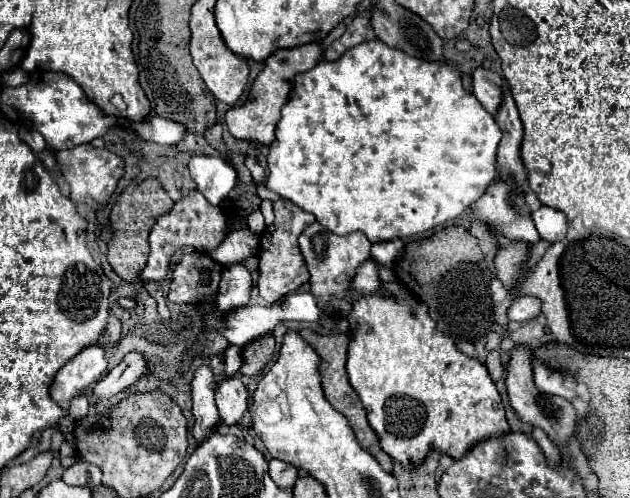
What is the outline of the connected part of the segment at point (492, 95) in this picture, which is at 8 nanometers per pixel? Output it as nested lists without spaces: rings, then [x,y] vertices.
[[[487,68],[473,70],[473,94],[489,114],[495,116],[497,108],[501,108],[505,88],[507,88],[507,82],[503,80],[501,74]]]

